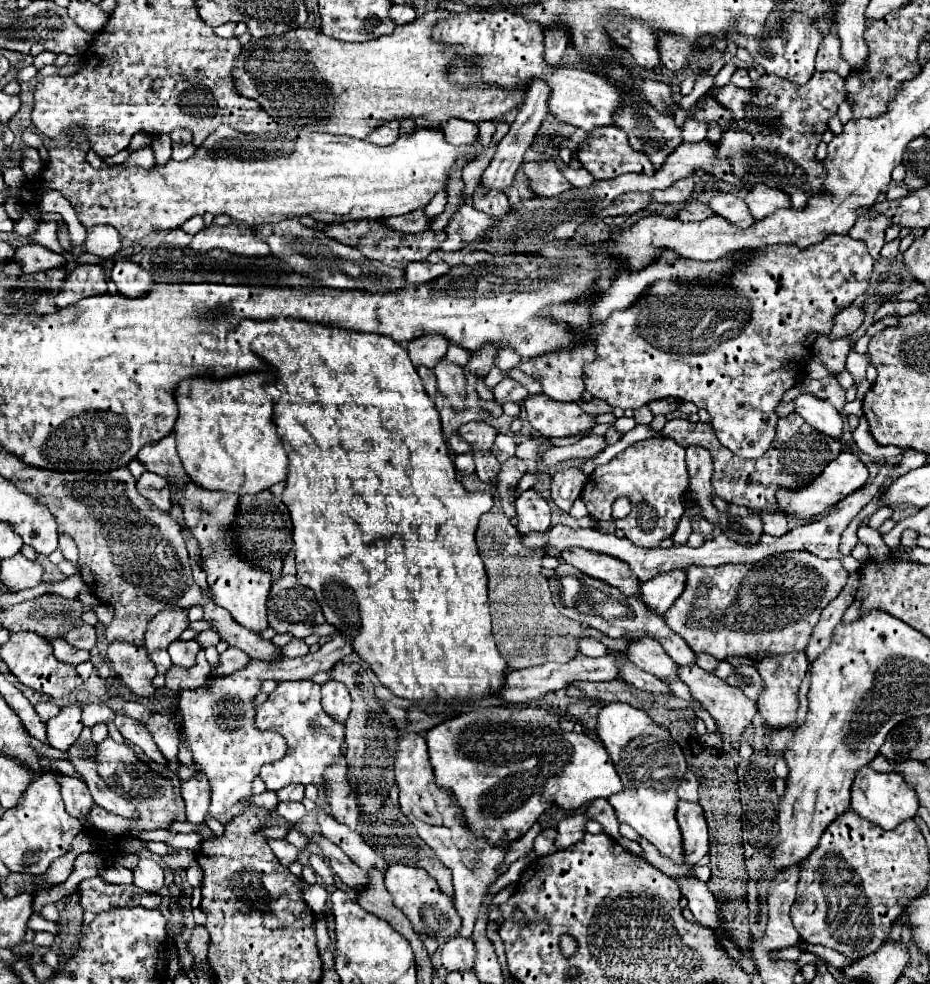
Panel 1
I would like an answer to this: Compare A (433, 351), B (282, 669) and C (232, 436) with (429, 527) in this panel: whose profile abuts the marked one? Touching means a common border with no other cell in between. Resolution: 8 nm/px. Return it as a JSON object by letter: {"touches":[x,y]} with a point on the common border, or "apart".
{"A":{"touches":[409,356]},"B":{"touches":[346,640]},"C":{"touches":[277,430]}}

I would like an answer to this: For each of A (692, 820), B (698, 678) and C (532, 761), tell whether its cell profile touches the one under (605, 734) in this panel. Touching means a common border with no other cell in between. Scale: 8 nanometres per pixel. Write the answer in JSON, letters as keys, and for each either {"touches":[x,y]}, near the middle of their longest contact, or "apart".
{"A":{"touches":[680,832]},"B":"apart","C":{"touches":[615,769]}}

